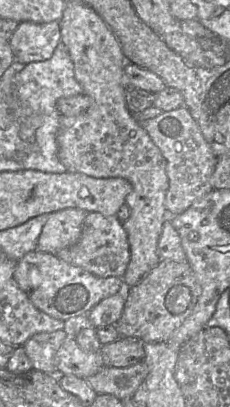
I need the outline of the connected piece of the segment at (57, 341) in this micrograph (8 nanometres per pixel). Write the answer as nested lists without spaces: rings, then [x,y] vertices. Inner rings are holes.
[[[63,330],[41,332],[30,337],[22,346],[32,363],[33,369],[49,375],[58,375],[55,354],[66,339]]]

